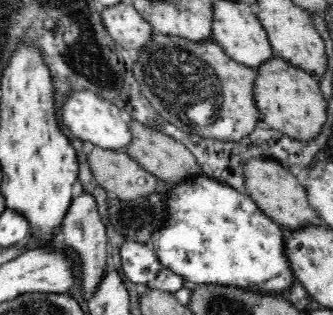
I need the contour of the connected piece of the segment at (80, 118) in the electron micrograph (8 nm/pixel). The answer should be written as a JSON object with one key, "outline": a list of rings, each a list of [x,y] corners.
{"outline":[[[71,91],[60,107],[62,110],[58,114],[60,114],[63,124],[87,146],[126,152],[126,148],[131,144],[132,131],[130,131],[128,123],[124,122],[120,116],[121,109],[92,91]]]}

